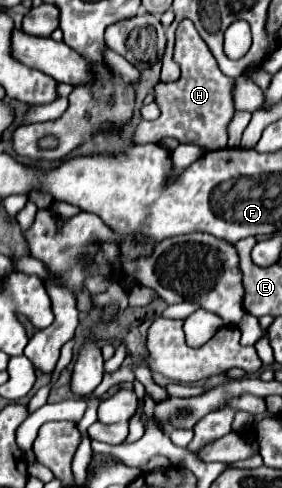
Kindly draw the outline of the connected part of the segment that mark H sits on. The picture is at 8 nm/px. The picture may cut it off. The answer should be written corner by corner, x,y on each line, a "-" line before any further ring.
183,19
175,31
175,63
181,67
179,81
157,83
153,87
155,103
159,105
161,117
157,121
141,121
135,127
133,143
159,143
165,137
175,137
179,143
195,143
207,151
227,147
227,125
235,115
233,89
235,79
229,79
221,73
211,55
207,43
195,31
195,25
189,19

